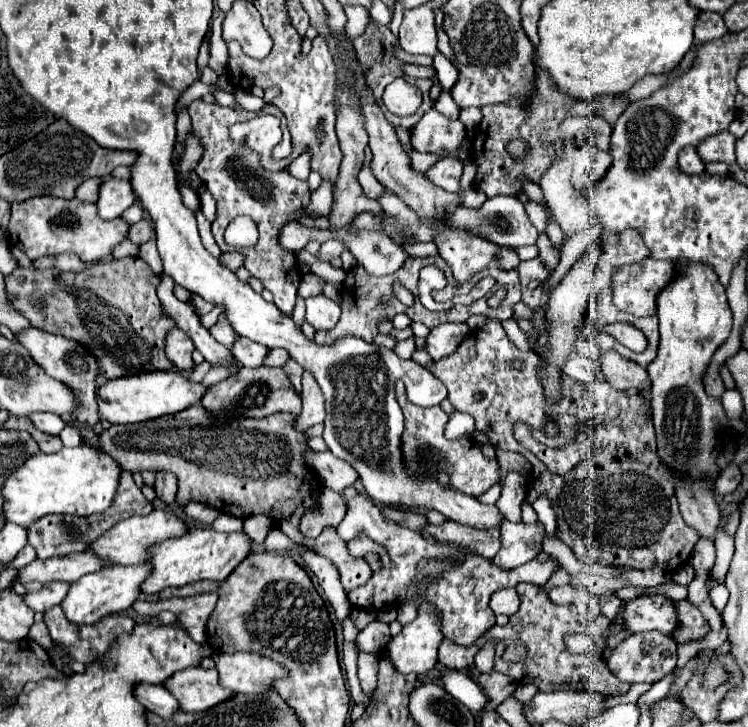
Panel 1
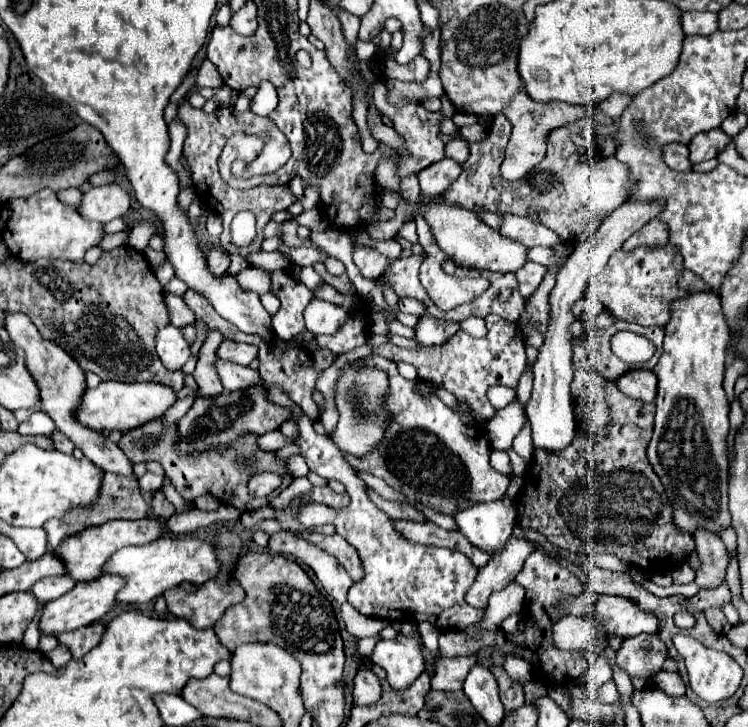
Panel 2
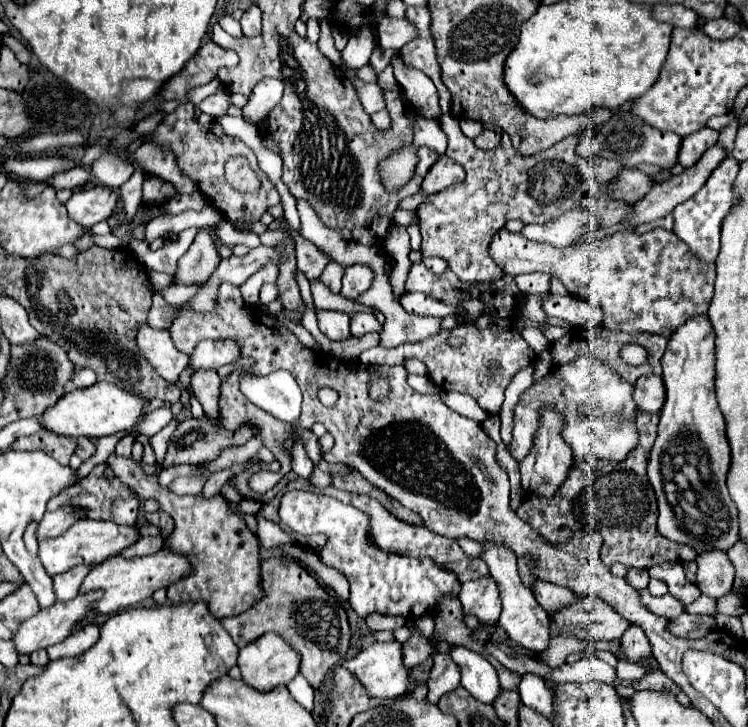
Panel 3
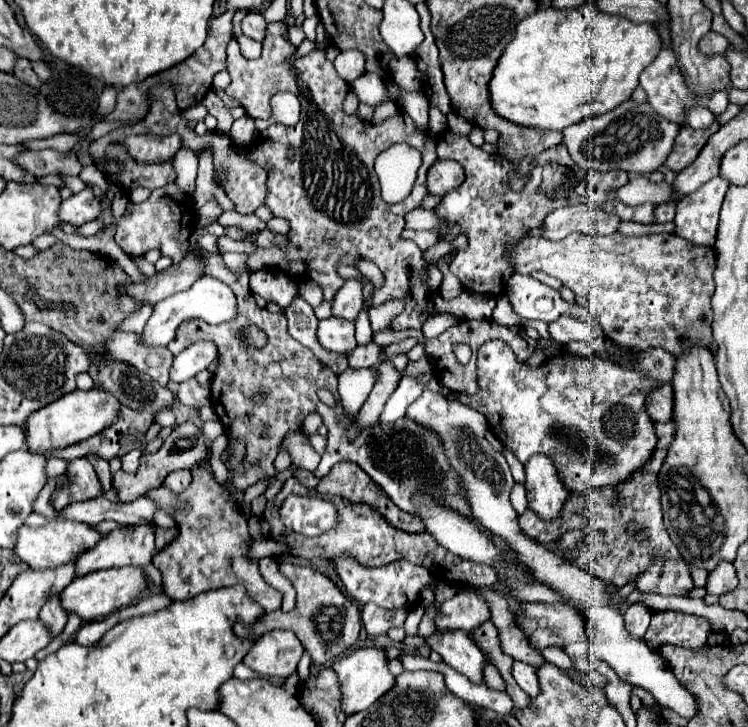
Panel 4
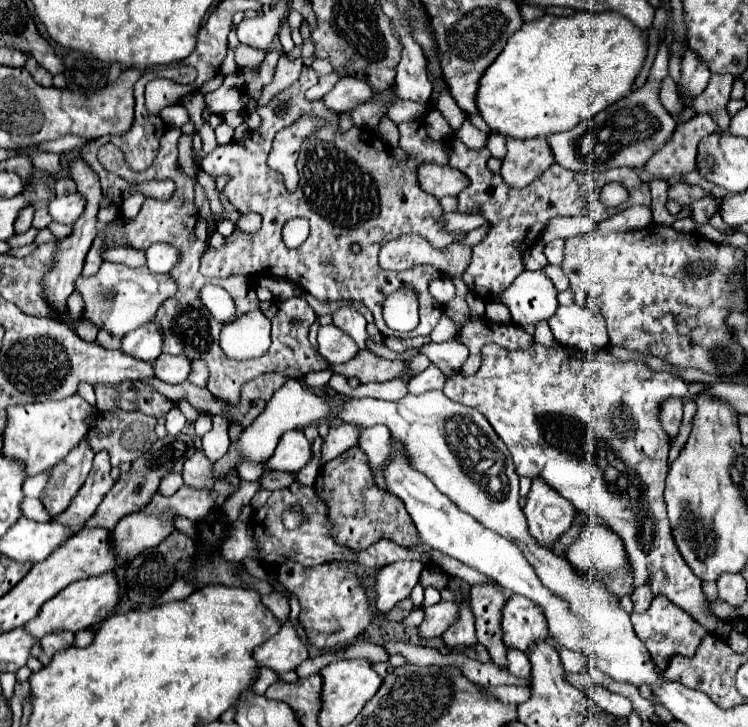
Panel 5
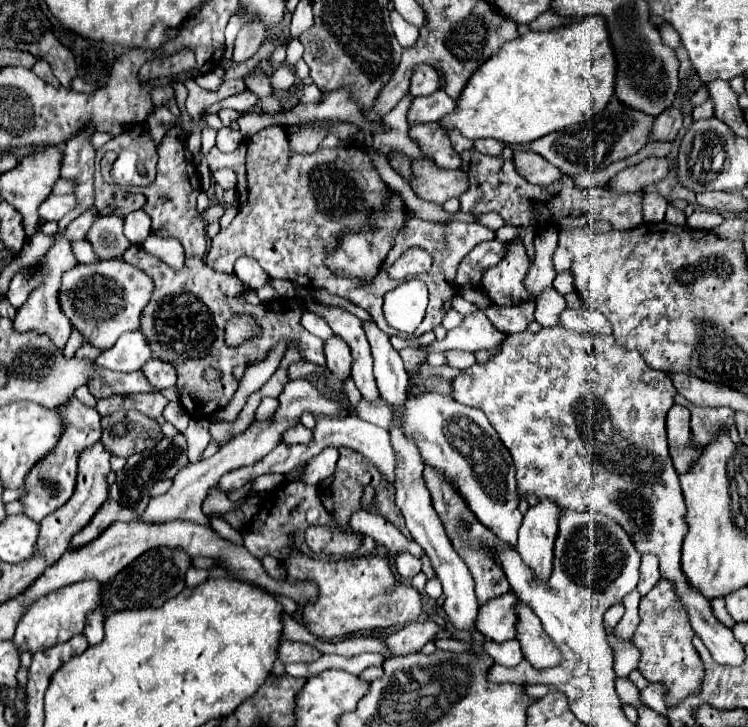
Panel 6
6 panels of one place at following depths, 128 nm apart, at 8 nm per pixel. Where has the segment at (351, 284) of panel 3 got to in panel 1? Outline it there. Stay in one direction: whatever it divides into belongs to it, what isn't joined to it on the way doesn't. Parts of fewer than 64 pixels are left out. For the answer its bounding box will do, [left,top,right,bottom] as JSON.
[278,222,410,276]

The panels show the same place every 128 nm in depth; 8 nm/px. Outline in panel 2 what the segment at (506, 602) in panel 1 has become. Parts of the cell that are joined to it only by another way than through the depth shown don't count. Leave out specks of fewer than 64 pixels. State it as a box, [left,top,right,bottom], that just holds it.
[466,582,524,636]

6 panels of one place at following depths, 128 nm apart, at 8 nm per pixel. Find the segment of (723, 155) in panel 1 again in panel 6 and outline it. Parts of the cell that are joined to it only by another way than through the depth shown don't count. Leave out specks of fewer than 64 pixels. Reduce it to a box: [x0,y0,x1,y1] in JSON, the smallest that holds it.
[608,100,712,194]

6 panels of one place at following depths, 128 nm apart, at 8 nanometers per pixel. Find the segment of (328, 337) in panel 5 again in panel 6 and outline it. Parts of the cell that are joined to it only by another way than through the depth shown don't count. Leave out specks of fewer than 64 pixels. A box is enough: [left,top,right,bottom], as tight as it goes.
[324,336,352,394]

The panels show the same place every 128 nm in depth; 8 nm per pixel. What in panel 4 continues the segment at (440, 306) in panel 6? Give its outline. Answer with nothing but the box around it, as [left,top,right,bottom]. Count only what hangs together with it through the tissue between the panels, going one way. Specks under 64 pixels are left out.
[226,20,436,330]

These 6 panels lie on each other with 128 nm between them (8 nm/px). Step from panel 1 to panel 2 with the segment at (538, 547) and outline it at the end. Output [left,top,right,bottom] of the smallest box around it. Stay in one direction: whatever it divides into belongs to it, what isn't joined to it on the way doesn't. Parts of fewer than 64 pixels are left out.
[466,536,536,608]

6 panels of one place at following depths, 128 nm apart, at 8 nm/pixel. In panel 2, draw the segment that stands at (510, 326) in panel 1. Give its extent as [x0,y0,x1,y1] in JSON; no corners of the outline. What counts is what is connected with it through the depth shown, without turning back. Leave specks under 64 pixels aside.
[526,202,656,452]

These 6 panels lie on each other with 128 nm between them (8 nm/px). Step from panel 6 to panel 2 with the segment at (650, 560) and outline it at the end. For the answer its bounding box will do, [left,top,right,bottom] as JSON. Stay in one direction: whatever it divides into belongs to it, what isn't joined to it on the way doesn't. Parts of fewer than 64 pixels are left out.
[616,634,668,678]

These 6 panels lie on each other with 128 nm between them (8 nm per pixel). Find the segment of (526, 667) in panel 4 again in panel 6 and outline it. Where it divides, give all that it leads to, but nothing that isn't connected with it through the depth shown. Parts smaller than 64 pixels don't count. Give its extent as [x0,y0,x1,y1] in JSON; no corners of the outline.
[484,640,524,668]

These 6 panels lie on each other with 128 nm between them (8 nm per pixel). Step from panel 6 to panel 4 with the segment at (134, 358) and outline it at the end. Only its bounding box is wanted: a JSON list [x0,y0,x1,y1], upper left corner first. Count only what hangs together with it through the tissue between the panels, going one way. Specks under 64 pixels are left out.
[142,276,236,346]

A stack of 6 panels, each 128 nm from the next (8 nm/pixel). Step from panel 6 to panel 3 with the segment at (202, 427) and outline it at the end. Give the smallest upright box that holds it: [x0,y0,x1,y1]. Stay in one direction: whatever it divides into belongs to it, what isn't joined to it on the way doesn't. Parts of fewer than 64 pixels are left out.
[106,452,262,620]

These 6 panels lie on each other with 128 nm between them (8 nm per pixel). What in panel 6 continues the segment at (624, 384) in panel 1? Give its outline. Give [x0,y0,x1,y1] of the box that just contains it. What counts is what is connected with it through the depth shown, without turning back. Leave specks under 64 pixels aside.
[666,404,696,472]

